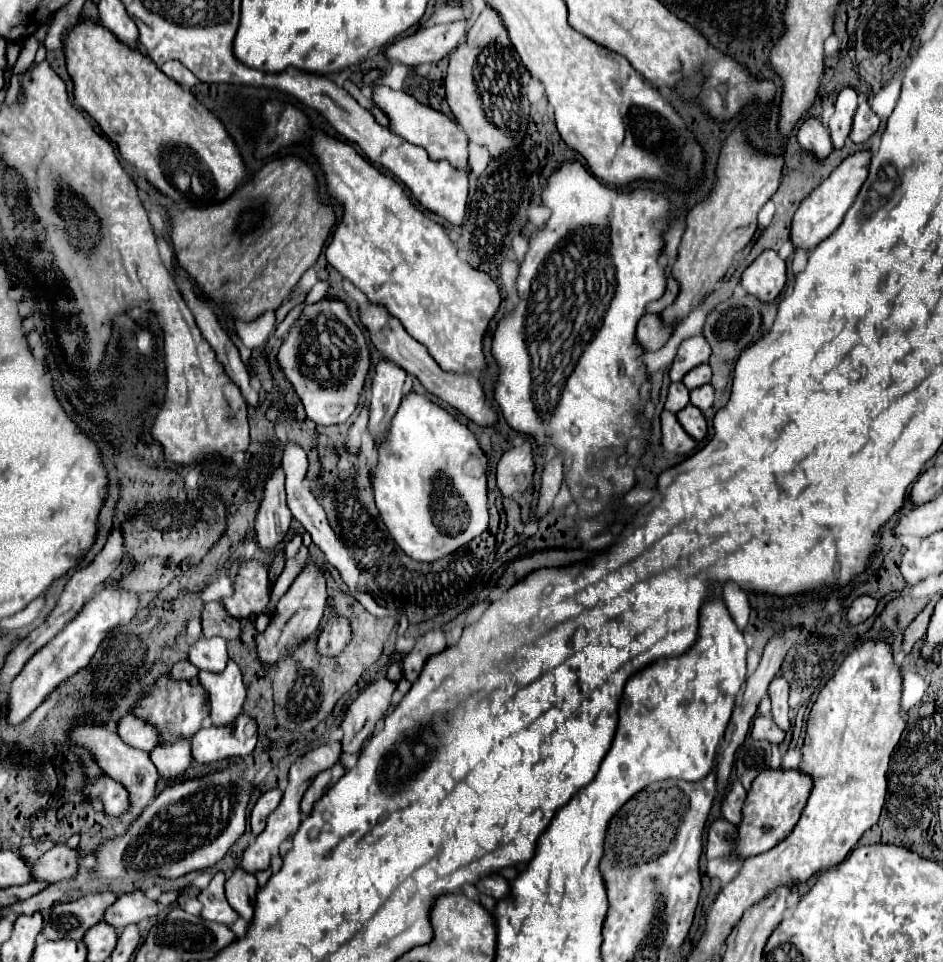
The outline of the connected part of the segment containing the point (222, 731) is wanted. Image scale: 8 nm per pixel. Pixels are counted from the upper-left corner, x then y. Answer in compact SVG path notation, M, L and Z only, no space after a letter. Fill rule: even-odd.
M242 713L232 727L204 727L192 737L192 757L198 763L212 763L230 757L246 757L256 745L256 721Z

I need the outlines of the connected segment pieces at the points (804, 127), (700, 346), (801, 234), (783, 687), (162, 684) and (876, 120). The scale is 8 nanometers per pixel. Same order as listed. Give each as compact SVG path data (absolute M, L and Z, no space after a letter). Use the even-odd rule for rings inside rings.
M808 117L798 129L798 143L804 151L814 153L818 159L826 159L832 151L832 141L820 119Z
M696 335L696 337L690 337L690 339L682 341L682 345L678 349L678 355L676 355L676 359L670 367L670 379L672 381L682 381L682 377L690 369L694 369L696 365L708 363L710 355L712 355L712 349L702 335Z
M858 151L850 157L846 157L834 171L832 175L822 181L796 209L794 221L792 221L792 231L790 231L790 239L794 249L804 249L804 251L812 251L820 241L824 241L826 237L830 237L836 227L842 223L846 211L850 209L850 205L854 203L862 183L866 181L868 175L868 165L870 165L870 151Z
M776 677L770 687L768 695L772 699L772 717L776 725L780 725L784 731L790 729L790 717L788 717L788 681L784 677Z
M162 675L156 681L150 695L146 695L140 701L134 715L148 721L148 723L152 723L152 725L156 725L160 729L160 733L162 733L160 745L162 745L162 743L176 741L176 737L190 739L204 725L202 721L208 719L210 701L208 701L208 693L204 691L204 687L190 685L188 681L174 681L174 679L170 679L170 675Z
M862 101L856 109L854 115L854 123L852 123L852 133L850 133L850 141L852 143L864 143L870 139L870 135L876 133L880 125L880 117L870 109L870 105L866 101Z

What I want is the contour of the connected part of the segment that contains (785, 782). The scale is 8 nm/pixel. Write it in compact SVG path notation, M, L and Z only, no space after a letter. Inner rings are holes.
M782 769L762 771L754 779L746 795L742 821L736 827L736 835L728 835L728 839L734 843L732 857L744 861L748 857L760 855L776 847L776 843L780 843L780 839L784 839L784 835L788 835L788 831L792 831L792 827L798 823L802 809L810 797L810 789L812 789L812 779L808 779L806 775L800 775L798 769L796 771L782 771Z

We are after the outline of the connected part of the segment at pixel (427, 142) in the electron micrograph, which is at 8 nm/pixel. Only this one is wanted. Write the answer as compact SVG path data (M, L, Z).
M374 85L372 91L370 91L370 99L388 117L388 121L390 121L388 129L392 129L394 135L406 139L412 145L424 147L428 151L428 157L432 157L432 159L448 159L454 167L466 169L468 137L456 121L448 119L444 113L440 113L440 111L428 107L428 105L422 105L410 93L394 91L386 85Z

